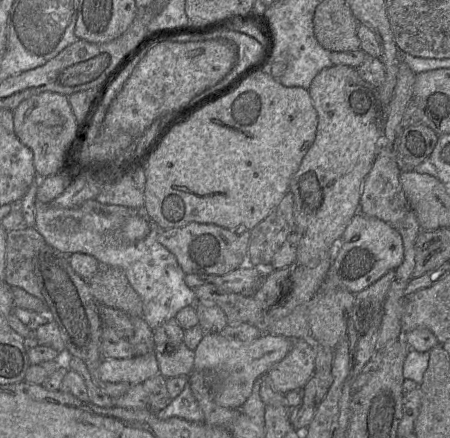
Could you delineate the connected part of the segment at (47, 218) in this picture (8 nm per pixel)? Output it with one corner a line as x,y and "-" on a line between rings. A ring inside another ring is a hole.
96,199
88,200
76,208
59,208
52,204
38,203
36,200
35,228
44,240
62,253
84,253
95,257
103,267
115,267
124,271
129,283
143,303
142,317
154,330
166,321
174,319
186,306
197,302
194,290
185,283
185,273
176,257
157,241
159,228
151,223
149,235
138,242
121,240
124,222
142,210
122,205
108,205

